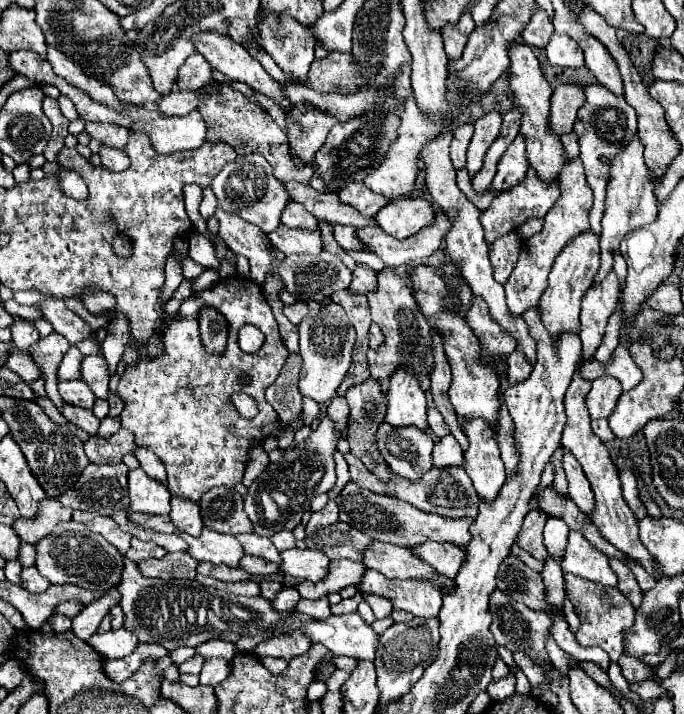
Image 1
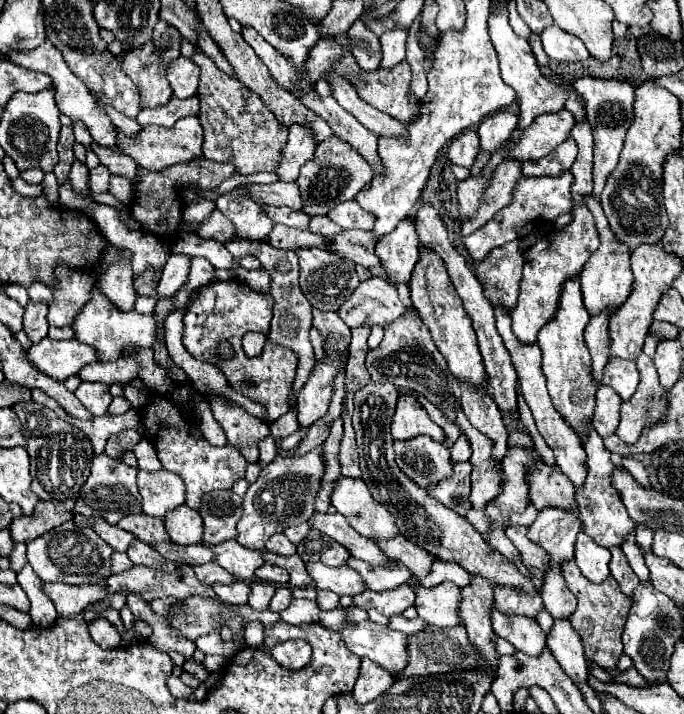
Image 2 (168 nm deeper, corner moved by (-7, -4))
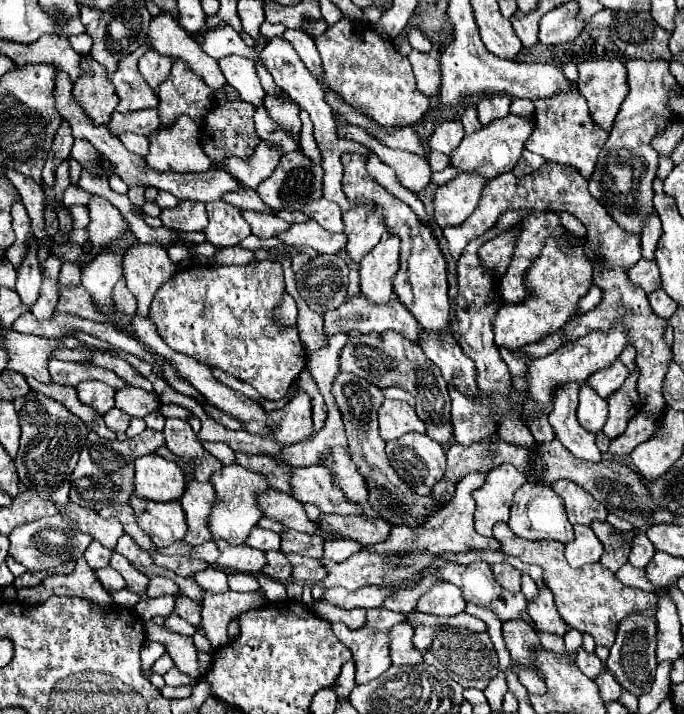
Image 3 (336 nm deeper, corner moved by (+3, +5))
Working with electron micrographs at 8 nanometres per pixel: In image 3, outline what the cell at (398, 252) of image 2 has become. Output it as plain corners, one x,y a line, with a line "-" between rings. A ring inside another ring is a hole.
383,235
359,265
361,293
371,303
389,303
389,299
395,295
391,281
399,267
399,245
401,241
397,237

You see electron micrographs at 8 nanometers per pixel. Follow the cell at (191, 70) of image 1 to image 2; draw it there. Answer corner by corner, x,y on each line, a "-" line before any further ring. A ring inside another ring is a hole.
179,56
177,60
173,60
167,68
167,80
171,82
173,94
177,98
189,98
197,94
197,84
199,84
199,66
185,58

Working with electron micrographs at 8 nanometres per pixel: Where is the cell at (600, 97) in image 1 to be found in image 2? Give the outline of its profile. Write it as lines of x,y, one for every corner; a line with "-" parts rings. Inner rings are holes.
579,78
573,82
575,90
581,94
585,100
585,110
587,110
587,120
591,124
593,136
595,136
595,150
593,150
593,196
599,200
605,182
609,174
615,170
615,164
619,160
623,140
627,136
627,128
631,126
633,116
633,102
635,102
635,88
629,82
619,82
619,80
599,80
599,78

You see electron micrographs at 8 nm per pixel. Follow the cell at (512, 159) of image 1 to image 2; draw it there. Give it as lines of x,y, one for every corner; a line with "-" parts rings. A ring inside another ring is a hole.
515,158
503,160
503,164
499,164
499,168
493,174
491,186
485,190
485,200
479,208
479,212
471,218
463,222
463,236
475,232
477,228
481,228
483,224
487,224
501,208
505,208
515,192
515,184
519,182
519,178
523,176
521,172
521,162

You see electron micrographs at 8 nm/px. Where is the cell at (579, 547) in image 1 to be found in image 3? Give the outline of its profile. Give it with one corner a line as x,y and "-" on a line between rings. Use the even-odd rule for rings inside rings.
575,525
575,539
565,545
565,559
571,567
579,569
589,563
599,563
603,545
591,527

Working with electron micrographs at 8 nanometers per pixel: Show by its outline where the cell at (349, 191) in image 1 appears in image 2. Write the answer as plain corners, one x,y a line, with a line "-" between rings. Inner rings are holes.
349,200
347,204
335,206
327,216
335,224
339,224
343,230
347,230
347,228
371,230
371,224
375,224
375,216
371,216
371,212
363,212
363,208
359,208
357,200

